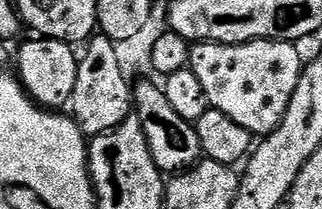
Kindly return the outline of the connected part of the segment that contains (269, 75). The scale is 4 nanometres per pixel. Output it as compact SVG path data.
M252 40L244 44L198 43L192 47L190 70L206 89L209 108L226 113L253 137L268 135L282 121L298 86L302 66L295 42Z

